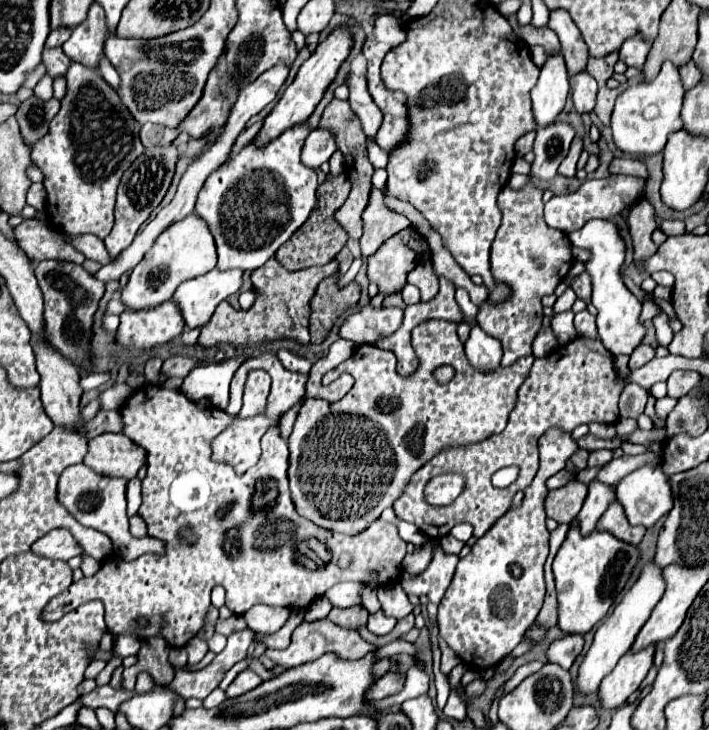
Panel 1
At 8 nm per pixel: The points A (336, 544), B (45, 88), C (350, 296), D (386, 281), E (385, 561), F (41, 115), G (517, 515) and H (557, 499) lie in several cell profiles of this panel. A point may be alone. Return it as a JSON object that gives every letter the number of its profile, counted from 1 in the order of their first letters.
{"A":1,"B":2,"C":3,"D":4,"E":1,"F":5,"G":6,"H":7}

